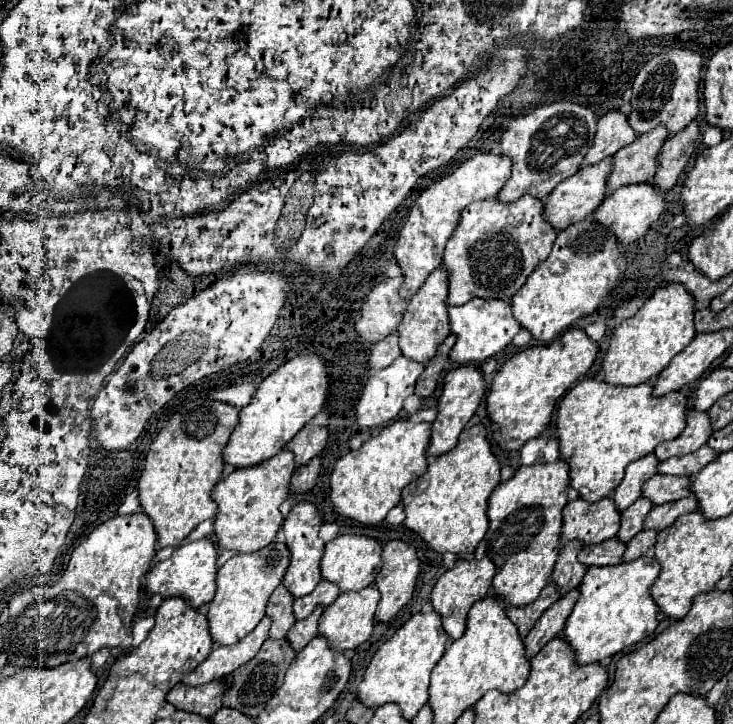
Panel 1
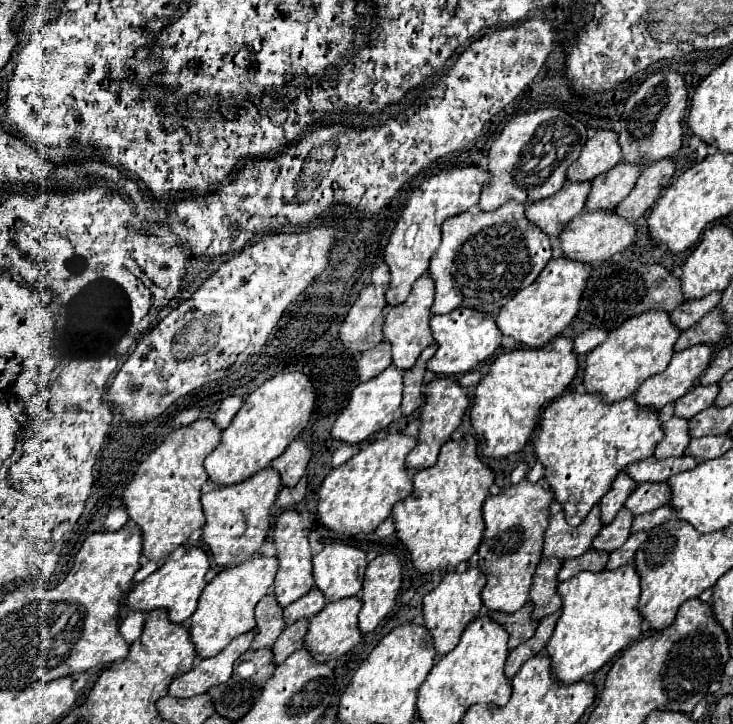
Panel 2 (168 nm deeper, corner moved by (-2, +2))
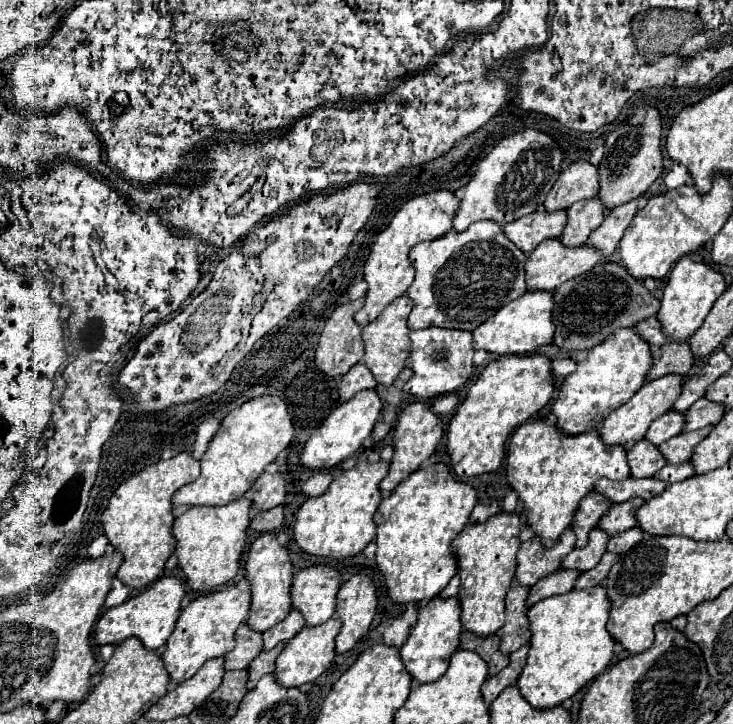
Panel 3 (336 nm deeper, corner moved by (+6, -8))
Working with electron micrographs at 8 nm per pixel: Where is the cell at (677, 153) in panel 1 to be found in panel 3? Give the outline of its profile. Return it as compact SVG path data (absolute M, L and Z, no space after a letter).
M638 199L622 203L620 207L614 207L612 213L606 215L604 223L596 231L592 231L592 235L588 237L586 243L600 249L604 257L612 255L616 251L626 227L630 225L632 217L636 215L636 211L638 211Z

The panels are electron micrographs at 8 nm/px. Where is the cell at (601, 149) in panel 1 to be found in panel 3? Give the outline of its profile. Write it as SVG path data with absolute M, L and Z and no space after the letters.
M580 159L570 163L552 185L544 205L546 211L568 209L572 203L582 199L592 199L598 195L598 167L590 161Z

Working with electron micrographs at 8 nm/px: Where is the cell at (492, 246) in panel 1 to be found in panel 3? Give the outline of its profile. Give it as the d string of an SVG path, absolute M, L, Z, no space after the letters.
M478 221L462 233L448 231L440 239L418 243L410 251L410 261L416 269L416 277L408 287L408 297L414 301L414 309L408 317L408 327L450 327L474 331L500 307L526 293L526 259L528 255L504 235L500 223L492 221Z

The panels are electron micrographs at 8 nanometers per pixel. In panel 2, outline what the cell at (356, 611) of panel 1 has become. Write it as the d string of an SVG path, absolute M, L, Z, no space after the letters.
M348 597L348 599L340 599L336 603L328 603L318 615L314 615L310 619L310 627L304 637L304 649L308 649L310 655L318 663L328 663L332 659L342 657L344 653L348 653L362 637L362 633L358 629L360 609L362 609L362 601L358 597Z

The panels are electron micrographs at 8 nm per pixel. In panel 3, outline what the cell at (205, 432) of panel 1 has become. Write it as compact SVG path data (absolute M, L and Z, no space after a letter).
M180 451L172 459L144 467L114 491L102 513L102 525L110 543L124 555L124 563L118 569L118 579L122 579L122 583L140 589L160 577L168 557L176 549L176 539L172 535L172 495L190 481L196 481L198 475L200 459L194 459L188 451Z

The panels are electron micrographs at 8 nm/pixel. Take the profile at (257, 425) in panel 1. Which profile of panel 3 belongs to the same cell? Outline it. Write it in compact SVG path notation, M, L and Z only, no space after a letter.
M278 395L254 397L234 411L230 411L220 423L218 433L202 455L202 473L194 483L184 485L172 497L174 505L226 505L242 497L252 483L260 477L268 463L272 463L280 451L292 441L294 423L288 413L288 405Z

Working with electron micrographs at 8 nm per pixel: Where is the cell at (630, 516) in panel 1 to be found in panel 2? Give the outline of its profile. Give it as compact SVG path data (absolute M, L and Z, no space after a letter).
M620 509L620 513L614 517L614 521L606 527L600 529L600 533L592 541L592 549L596 551L606 551L612 553L624 545L624 541L630 535L630 525L632 525L632 513L628 509Z

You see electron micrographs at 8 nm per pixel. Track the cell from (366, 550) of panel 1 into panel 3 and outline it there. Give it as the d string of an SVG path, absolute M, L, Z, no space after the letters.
M312 565L306 569L300 569L292 583L292 607L298 609L308 625L320 625L328 621L336 613L336 595L340 591L342 579L340 571L328 565Z

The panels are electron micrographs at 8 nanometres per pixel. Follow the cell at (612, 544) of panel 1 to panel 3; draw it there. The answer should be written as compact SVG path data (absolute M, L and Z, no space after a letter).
M558 569L556 573L540 579L540 583L536 583L536 585L530 589L530 595L528 595L528 601L526 601L528 607L532 607L534 603L538 603L538 601L542 601L542 599L546 599L546 597L572 591L578 577L580 577L580 571Z

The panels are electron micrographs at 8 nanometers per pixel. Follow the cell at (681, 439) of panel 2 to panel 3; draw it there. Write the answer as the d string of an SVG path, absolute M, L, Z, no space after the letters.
M642 439L628 451L628 463L632 477L654 477L668 461L660 455L660 449L654 443Z

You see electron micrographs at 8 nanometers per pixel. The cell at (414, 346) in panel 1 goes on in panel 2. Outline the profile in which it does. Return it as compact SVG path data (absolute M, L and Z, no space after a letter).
M428 275L420 277L408 295L408 299L396 307L390 307L386 319L384 319L384 341L392 345L392 365L396 369L410 369L416 363L416 357L432 345L432 335L428 333L428 321L430 321L430 307L432 307L432 297L434 297L434 285Z

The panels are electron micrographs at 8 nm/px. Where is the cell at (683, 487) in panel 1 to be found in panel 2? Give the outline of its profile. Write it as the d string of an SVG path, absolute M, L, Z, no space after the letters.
M644 483L644 485L638 485L636 491L632 491L624 507L634 515L642 515L666 505L668 499L670 499L670 489L666 483L660 483L660 485Z

